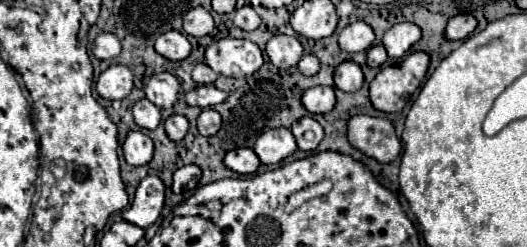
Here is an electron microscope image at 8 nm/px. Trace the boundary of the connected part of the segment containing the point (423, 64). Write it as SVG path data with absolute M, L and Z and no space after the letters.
M413 51L397 65L383 67L371 83L371 103L385 113L401 111L427 75L429 53Z

